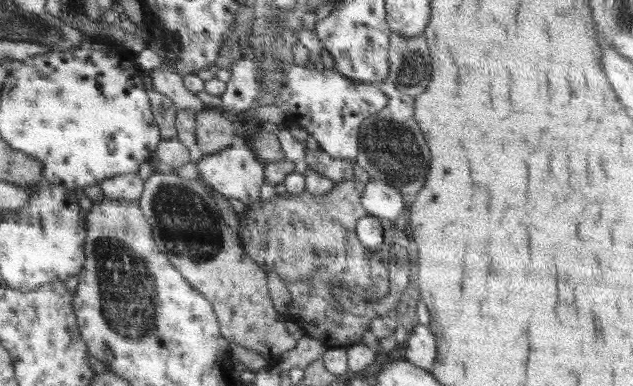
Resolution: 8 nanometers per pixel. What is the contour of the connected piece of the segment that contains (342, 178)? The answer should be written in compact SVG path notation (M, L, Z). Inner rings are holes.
M306 147L304 160L308 169L316 171L336 182L345 182L354 179L353 163L349 160L333 158L321 148Z

